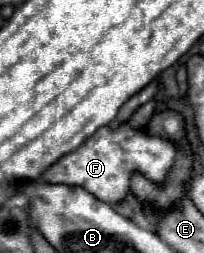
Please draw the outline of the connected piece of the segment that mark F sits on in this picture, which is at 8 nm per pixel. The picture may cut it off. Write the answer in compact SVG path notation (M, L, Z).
M122 122L116 130L108 126L100 128L78 150L62 156L54 166L50 166L42 174L42 182L82 186L106 204L120 204L130 192L130 178L134 172L140 172L156 186L162 186L162 182L166 182L170 168L174 166L174 160L176 146L170 140L158 138L144 128L130 128L128 122Z

